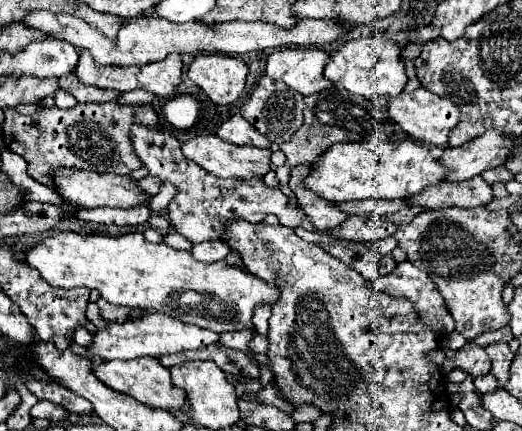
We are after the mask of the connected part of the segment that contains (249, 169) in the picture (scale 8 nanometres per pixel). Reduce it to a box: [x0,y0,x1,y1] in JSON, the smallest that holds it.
[181,135,271,179]

